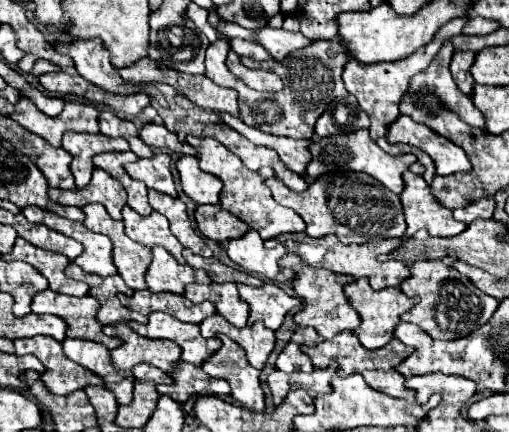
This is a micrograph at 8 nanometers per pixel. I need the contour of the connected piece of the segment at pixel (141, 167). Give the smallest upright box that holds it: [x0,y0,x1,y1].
[125,154,177,198]

